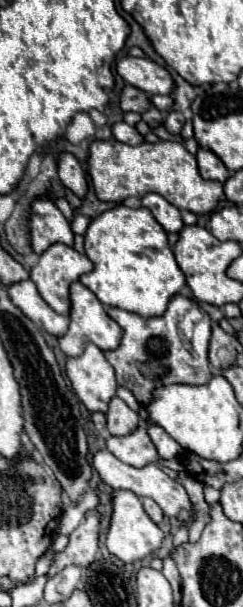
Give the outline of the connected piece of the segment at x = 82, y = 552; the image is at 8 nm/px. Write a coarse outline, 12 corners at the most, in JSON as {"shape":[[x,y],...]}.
{"shape":[[88,512],[56,552],[46,578],[98,556],[98,512]]}

